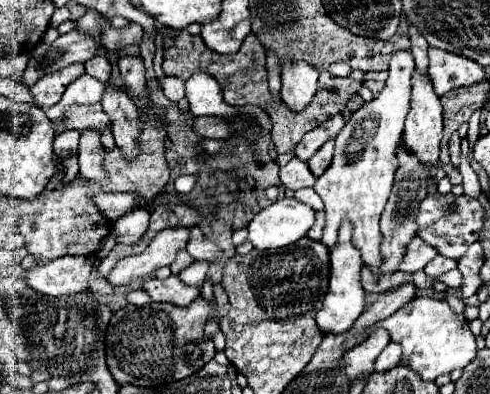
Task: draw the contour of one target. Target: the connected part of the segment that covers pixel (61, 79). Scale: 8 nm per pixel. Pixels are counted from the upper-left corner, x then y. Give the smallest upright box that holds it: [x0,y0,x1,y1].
[31,63,85,111]

